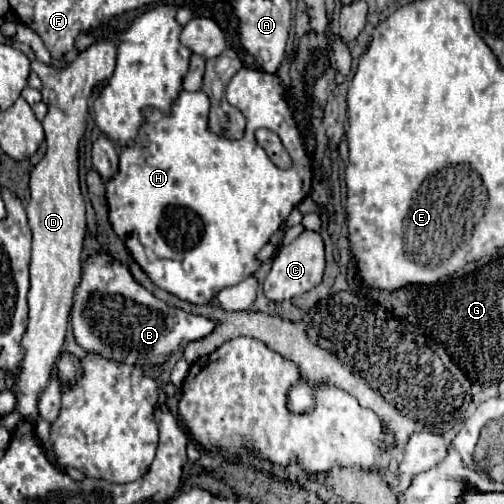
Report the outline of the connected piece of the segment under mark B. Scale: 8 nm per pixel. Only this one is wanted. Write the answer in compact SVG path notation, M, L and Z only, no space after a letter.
M103 252L87 258L83 264L83 276L75 290L71 320L75 340L83 350L145 368L161 366L181 342L187 344L191 340L205 338L215 328L215 324L205 316L187 314L157 300L133 280L125 266Z

